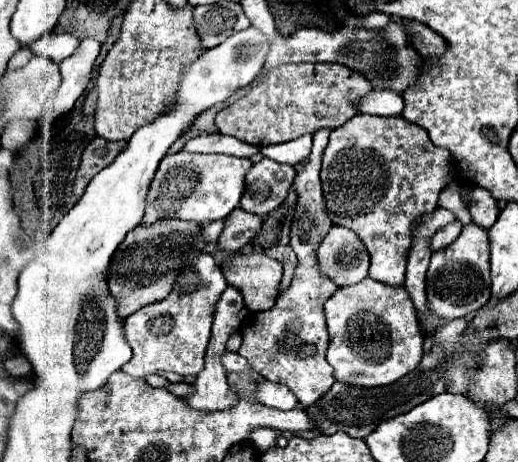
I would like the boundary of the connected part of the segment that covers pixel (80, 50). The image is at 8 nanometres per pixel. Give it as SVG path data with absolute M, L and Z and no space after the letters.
M83 39L81 45L77 47L77 51L71 57L67 57L59 63L63 83L53 97L55 101L51 103L51 109L57 115L69 113L73 109L75 101L87 89L87 85L91 81L91 75L93 75L93 63L99 55L99 49L101 49L99 41Z

